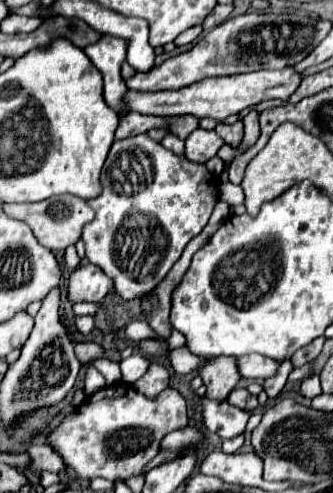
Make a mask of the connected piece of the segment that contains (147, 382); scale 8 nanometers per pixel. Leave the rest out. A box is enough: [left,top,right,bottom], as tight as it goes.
[133,362,169,398]

